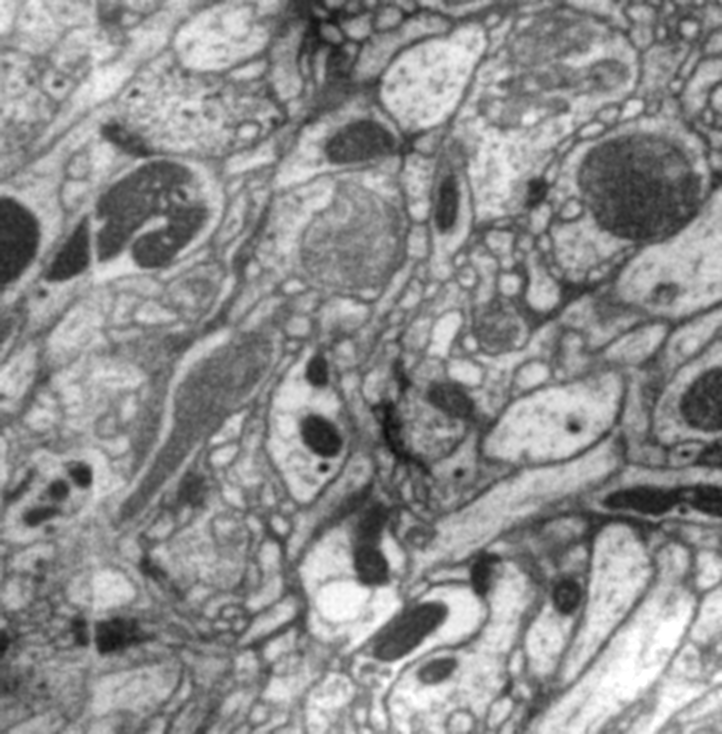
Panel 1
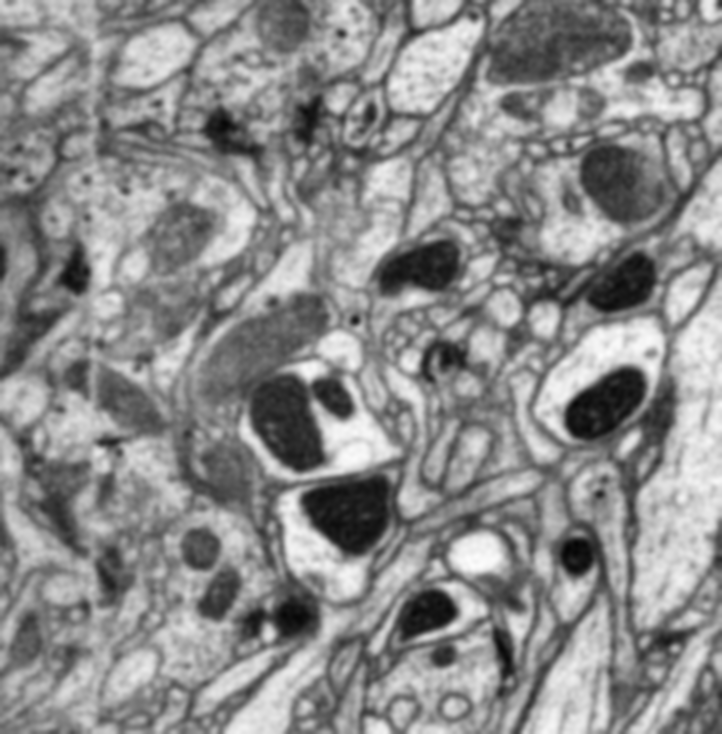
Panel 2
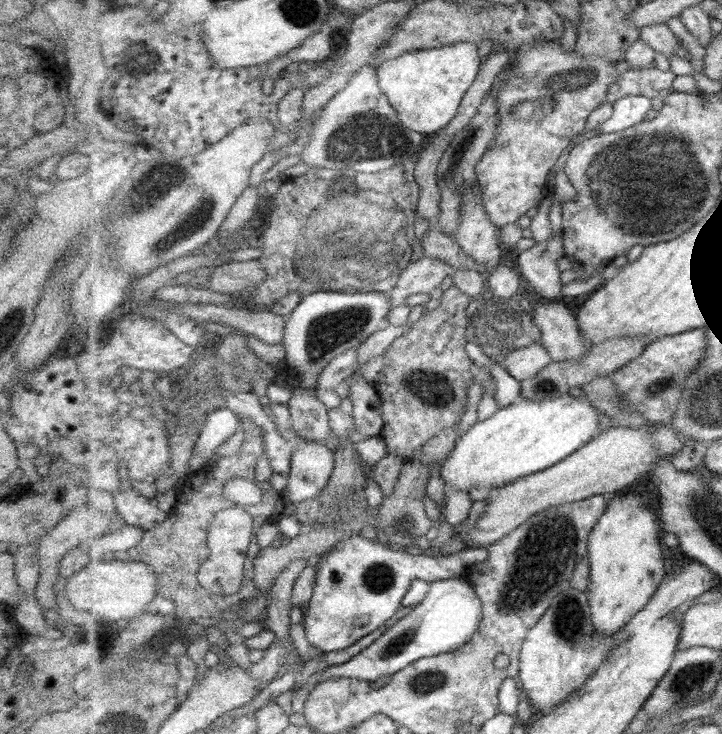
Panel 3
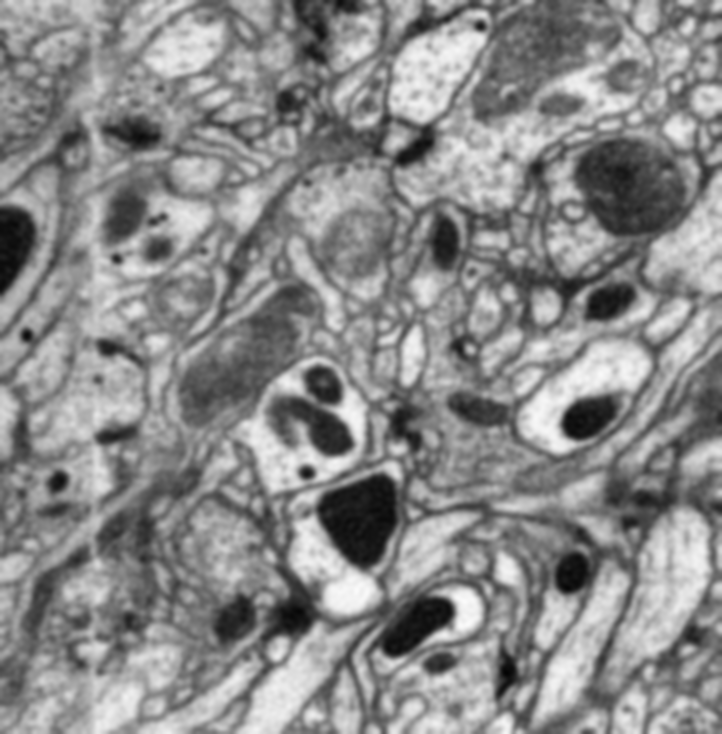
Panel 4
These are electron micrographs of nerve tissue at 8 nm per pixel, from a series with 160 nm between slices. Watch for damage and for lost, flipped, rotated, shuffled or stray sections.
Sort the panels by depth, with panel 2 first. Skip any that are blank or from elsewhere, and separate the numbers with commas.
2, 4, 1, 3

